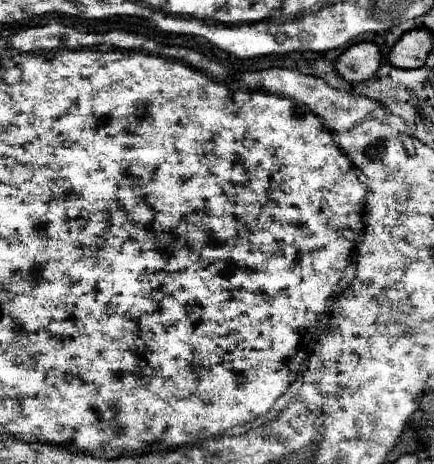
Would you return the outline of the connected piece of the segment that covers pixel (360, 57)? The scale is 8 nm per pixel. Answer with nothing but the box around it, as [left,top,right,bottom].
[336,43,382,83]

